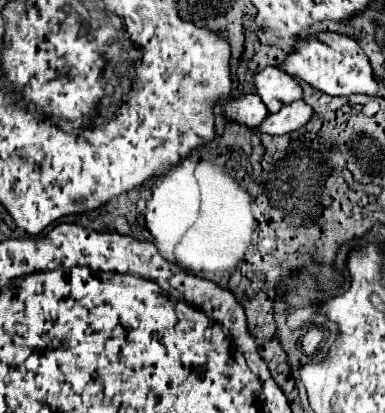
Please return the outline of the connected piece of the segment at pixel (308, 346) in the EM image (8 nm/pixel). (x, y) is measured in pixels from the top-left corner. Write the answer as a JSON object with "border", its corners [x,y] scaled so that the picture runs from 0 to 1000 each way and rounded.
{"border":[[[808,789],[808,794],[792,804],[787,823],[782,823],[782,843],[787,843],[787,852],[792,852],[792,857],[813,857],[813,852],[823,847],[834,818],[839,818],[834,799],[829,799],[823,789]]]}

